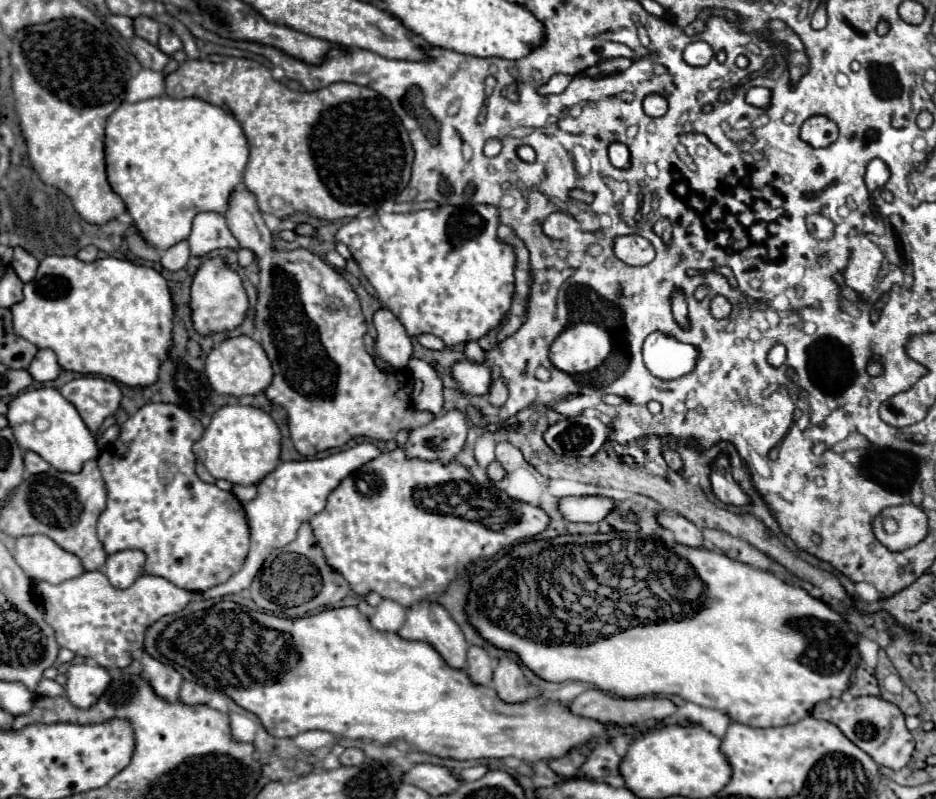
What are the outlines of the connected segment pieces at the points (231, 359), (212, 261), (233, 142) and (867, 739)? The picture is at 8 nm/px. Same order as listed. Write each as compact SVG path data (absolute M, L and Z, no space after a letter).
M236 336L236 338L226 338L224 342L212 348L212 352L206 358L206 376L210 386L218 394L236 396L236 398L254 396L264 392L272 382L272 364L256 340L248 336Z
M224 256L208 258L198 266L190 288L190 308L192 308L194 330L202 336L230 332L244 322L248 310L248 296L240 274L228 266Z
M158 96L142 102L122 102L106 122L104 130L106 174L112 190L126 202L128 214L148 244L168 250L188 238L198 212L226 212L228 198L242 180L248 162L248 142L238 120L220 106L198 98Z
M862 696L862 698L854 698L852 702L842 702L842 700L836 700L836 704L820 702L812 710L812 716L836 724L848 740L852 740L858 748L862 748L866 754L870 754L872 760L880 766L886 766L890 770L900 770L912 758L914 738L904 724L904 714L900 712L898 706L894 706L882 698Z

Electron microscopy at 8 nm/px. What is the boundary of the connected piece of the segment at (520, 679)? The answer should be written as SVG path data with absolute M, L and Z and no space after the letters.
M508 656L496 660L492 688L504 702L522 702L528 698L528 682L522 674L522 668Z

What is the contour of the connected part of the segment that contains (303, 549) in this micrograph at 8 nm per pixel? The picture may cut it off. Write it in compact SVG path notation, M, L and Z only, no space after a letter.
M308 522L300 526L294 542L272 552L262 572L254 578L250 586L250 598L256 602L258 608L284 618L302 618L308 612L314 612L316 608L324 608L340 602L348 594L350 594L348 582L342 578L340 572L328 566Z

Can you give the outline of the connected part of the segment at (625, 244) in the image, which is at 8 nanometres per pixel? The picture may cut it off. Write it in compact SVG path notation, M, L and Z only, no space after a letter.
M640 234L618 236L614 238L614 254L630 266L644 266L654 260L654 246Z

